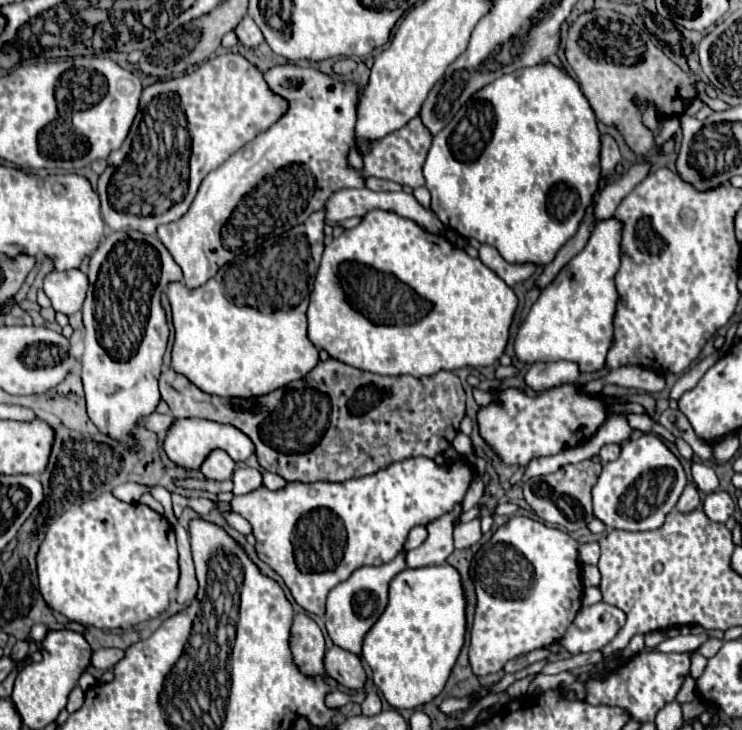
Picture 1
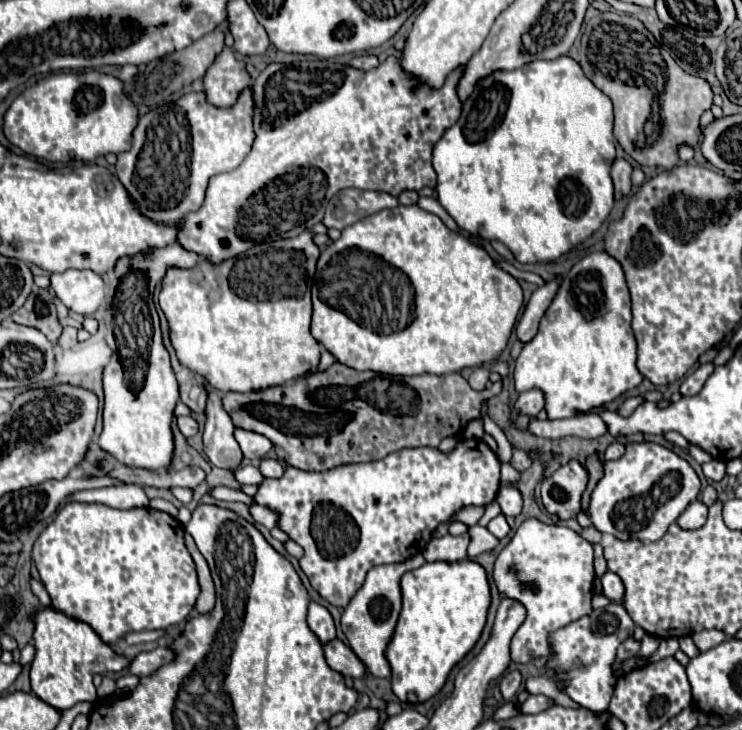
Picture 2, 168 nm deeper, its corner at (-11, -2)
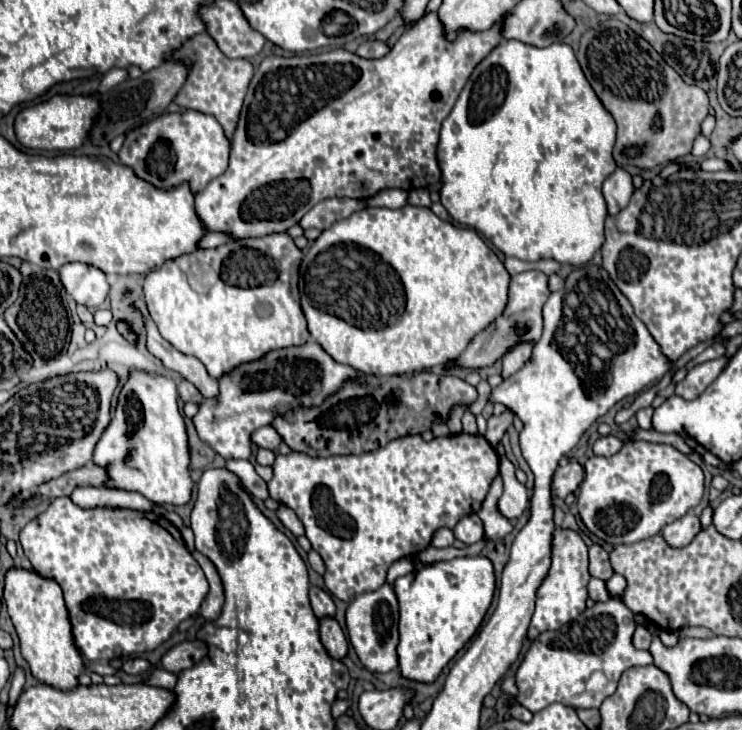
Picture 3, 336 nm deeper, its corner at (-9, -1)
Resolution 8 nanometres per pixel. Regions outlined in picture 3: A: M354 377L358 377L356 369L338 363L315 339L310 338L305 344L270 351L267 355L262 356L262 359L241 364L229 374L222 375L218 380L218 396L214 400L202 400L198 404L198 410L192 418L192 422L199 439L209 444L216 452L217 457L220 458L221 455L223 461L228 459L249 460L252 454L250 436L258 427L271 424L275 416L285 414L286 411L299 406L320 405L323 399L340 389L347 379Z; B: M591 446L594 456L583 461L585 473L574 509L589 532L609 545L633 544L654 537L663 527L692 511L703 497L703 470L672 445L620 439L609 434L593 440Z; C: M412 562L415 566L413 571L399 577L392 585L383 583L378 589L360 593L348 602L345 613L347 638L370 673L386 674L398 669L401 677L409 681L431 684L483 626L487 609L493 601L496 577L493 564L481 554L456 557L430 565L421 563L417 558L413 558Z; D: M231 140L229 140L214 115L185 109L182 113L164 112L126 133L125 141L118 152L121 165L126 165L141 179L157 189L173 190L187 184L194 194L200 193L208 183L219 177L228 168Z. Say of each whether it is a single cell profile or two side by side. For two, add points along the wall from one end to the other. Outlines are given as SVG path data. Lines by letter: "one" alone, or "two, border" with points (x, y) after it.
A: one
B: two, border (626, 439), (619, 450), (611, 456), (594, 456)
C: two, border (392, 585), (398, 607), (398, 640), (396, 644), (398, 668)
D: one

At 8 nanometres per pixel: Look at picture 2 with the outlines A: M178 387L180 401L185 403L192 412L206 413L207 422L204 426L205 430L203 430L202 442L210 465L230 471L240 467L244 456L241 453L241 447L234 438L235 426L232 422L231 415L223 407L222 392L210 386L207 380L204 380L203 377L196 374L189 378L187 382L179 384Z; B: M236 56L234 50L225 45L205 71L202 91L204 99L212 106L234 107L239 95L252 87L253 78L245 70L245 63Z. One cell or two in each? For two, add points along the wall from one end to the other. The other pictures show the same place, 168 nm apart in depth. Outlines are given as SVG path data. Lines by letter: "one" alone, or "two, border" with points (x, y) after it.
A: two, border (200, 377), (199, 382), (207, 392), (203, 408), (205, 411)
B: one

